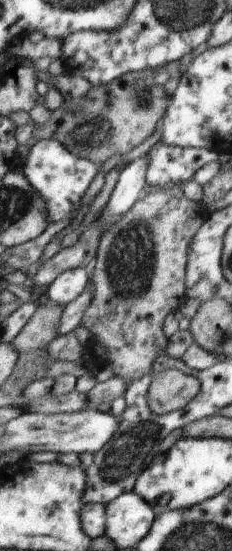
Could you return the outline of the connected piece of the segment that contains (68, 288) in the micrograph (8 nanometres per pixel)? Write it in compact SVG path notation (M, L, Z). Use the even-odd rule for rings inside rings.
M82 268L64 271L49 285L45 298L65 306L90 285L90 274L90 270Z

